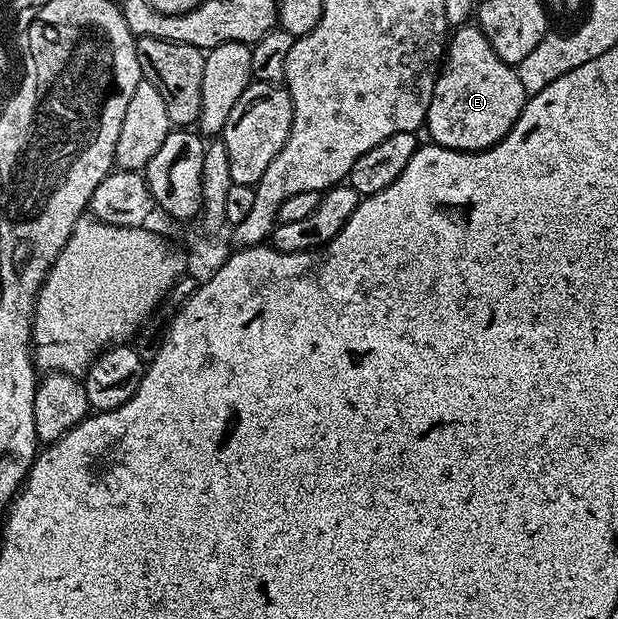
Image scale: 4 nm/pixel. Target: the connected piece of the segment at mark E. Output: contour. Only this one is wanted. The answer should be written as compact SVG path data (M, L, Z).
M476 24L458 25L452 30L447 56L425 116L428 140L464 153L490 149L509 134L526 100L527 94L523 83L519 83L516 68L495 55L491 43L487 43L487 35L483 35Z

